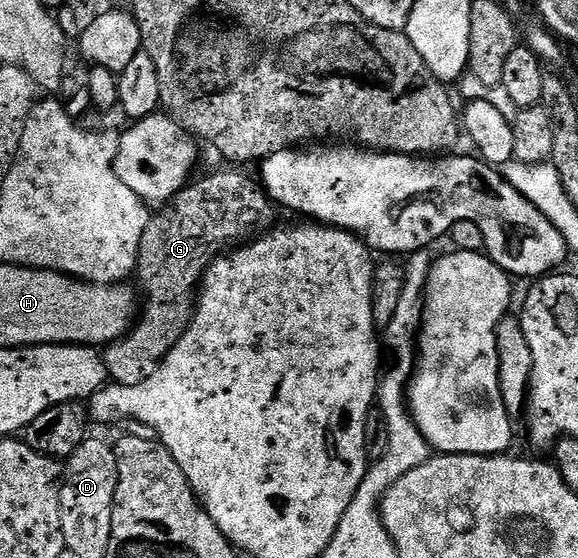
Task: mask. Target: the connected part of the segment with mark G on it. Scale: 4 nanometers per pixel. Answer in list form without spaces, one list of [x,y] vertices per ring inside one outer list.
[[[238,169],[219,170],[208,178],[192,181],[158,212],[152,213],[147,222],[145,236],[141,236],[139,259],[135,265],[138,285],[141,287],[145,305],[141,317],[134,327],[117,342],[112,342],[102,351],[107,377],[117,386],[136,386],[141,380],[149,380],[153,372],[165,360],[165,356],[183,338],[191,315],[195,313],[195,299],[203,273],[209,269],[216,258],[268,233],[276,225],[277,207],[267,196],[266,190],[258,181],[238,174]]]

